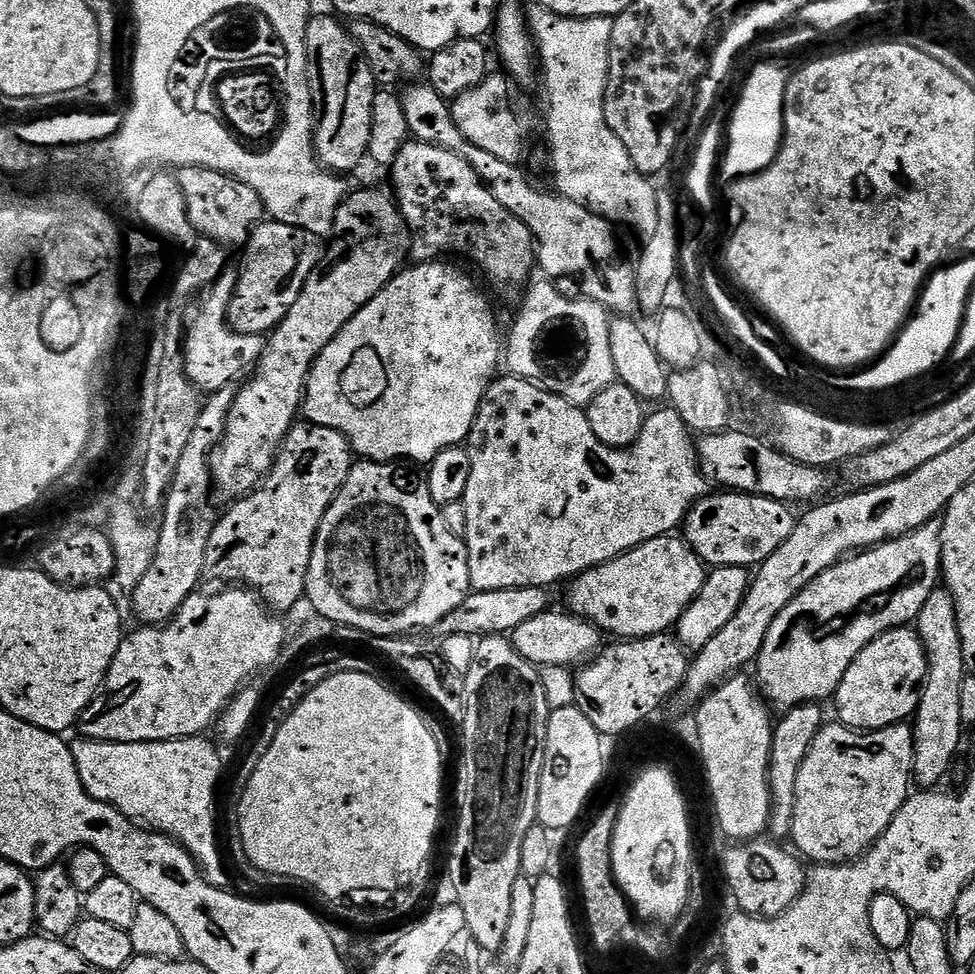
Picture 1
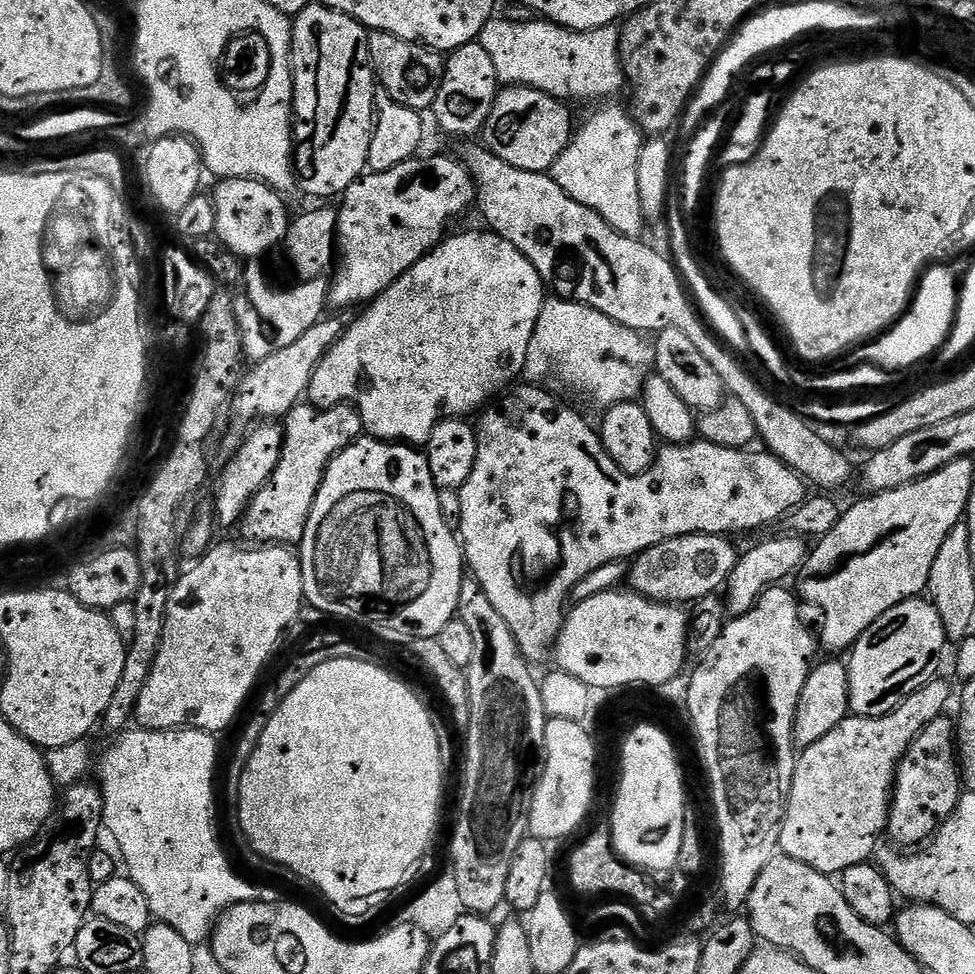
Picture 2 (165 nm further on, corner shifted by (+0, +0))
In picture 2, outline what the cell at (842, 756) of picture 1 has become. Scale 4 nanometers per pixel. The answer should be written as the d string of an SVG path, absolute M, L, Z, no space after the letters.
M937 678L926 682L926 686L922 686L914 694L910 694L910 698L903 700L900 703L900 707L896 708L890 714L886 714L885 716L853 716L849 714L841 724L834 726L834 730L830 730L830 734L826 734L826 738L818 738L818 742L814 742L809 748L803 749L796 761L792 789L788 795L788 812L784 816L784 824L780 828L779 851L798 862L806 862L806 866L810 866L814 870L818 870L824 873L825 876L830 877L835 877L850 866L869 863L877 851L876 843L879 842L880 835L883 837L888 827L888 807L892 804L892 786L896 783L896 771L906 754L906 750L910 750L914 738L918 738L918 734L922 734L922 730L926 730L926 726L930 726L930 722L934 722L934 718L945 715L949 711L948 703L951 700L953 703L954 694L952 698L951 686L943 678Z

